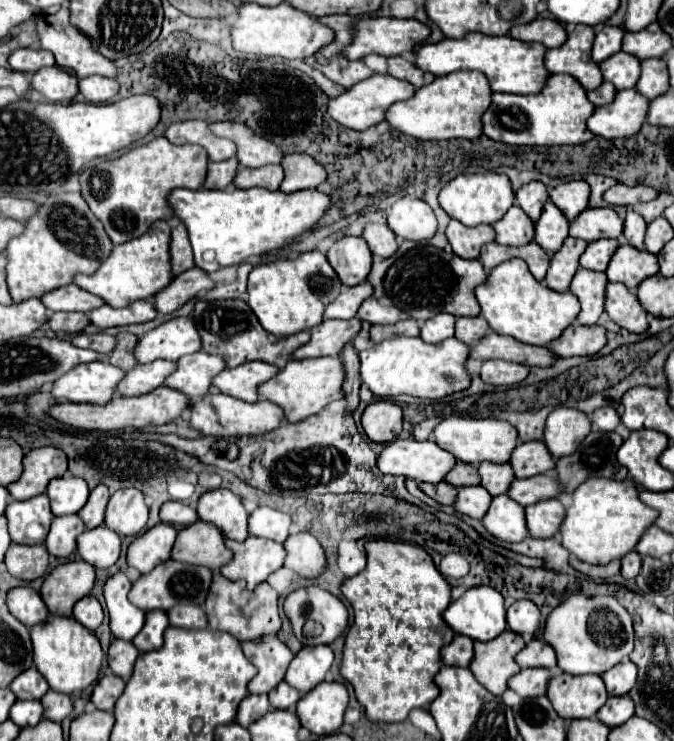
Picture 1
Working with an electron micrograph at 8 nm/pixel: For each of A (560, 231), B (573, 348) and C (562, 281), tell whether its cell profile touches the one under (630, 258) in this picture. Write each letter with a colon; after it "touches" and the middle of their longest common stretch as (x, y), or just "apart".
A: apart
B: apart
C: apart

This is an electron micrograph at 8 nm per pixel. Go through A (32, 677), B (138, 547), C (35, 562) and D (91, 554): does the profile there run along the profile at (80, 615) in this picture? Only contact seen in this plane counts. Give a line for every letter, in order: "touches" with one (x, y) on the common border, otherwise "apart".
A: apart
B: apart
C: apart
D: apart

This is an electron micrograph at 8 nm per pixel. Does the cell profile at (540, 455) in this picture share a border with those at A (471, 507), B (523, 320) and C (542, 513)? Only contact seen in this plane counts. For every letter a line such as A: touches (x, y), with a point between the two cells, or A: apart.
A: apart
B: apart
C: apart

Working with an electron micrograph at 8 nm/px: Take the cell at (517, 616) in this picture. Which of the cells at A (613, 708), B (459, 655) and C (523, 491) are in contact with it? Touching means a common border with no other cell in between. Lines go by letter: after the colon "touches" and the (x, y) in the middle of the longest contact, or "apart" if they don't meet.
A: apart
B: apart
C: apart

